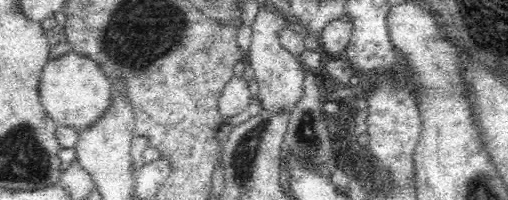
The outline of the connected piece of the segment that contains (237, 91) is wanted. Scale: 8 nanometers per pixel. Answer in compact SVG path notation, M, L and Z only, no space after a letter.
M239 68L220 95L219 110L223 114L223 121L229 116L241 113L252 101L253 94L249 91L247 79Z

